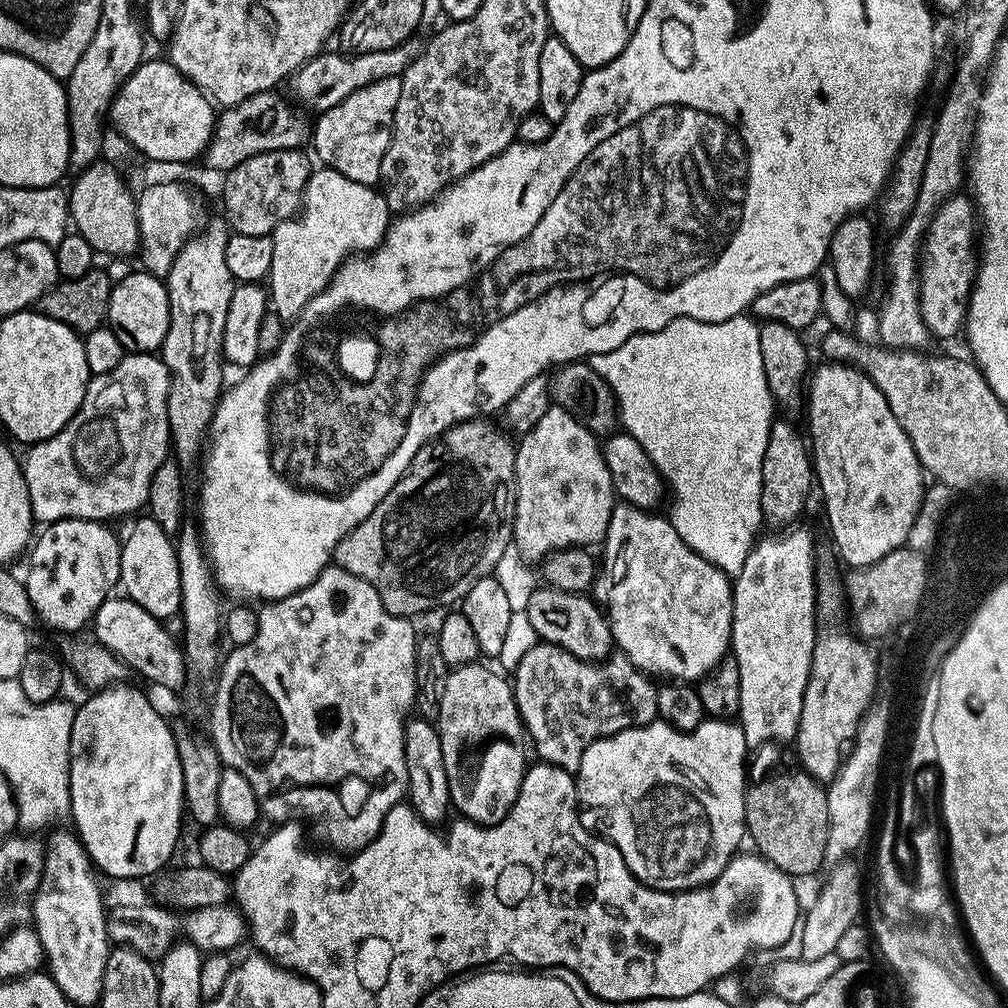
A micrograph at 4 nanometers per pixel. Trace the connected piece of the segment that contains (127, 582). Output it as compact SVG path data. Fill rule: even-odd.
M150 514L139 517L140 521L123 537L120 546L120 583L127 599L138 602L142 610L155 616L157 620L167 621L167 616L180 612L182 582L178 574L178 558L173 537Z

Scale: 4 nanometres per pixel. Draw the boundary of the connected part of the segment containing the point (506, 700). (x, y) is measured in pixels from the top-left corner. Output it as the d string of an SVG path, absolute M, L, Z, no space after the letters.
M473 662L453 667L449 671L440 695L438 731L442 742L446 778L452 795L451 807L455 811L457 808L460 811L457 813L463 819L487 826L504 820L518 798L526 771L526 763L524 764L526 733L524 725L520 722L520 711L516 709L511 683L499 671L491 672L482 665L483 663Z

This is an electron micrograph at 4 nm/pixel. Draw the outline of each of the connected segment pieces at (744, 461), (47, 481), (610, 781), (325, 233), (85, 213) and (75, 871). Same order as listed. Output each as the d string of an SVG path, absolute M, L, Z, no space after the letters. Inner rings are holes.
M741 314L732 316L722 322L702 322L692 320L689 316L682 316L678 320L671 320L667 326L657 332L642 332L632 336L622 346L609 352L603 352L591 357L590 365L593 370L612 388L615 396L615 405L618 409L618 420L623 431L636 440L638 446L650 458L650 462L660 473L661 481L672 491L672 514L670 521L674 530L703 560L721 568L729 577L736 577L746 562L748 552L758 539L761 531L762 513L760 510L760 491L762 490L762 458L766 454L766 442L772 429L774 413L774 399L768 389L766 374L763 372L761 347L759 345L759 327L751 315Z
M128 354L125 355L122 362L118 362L118 366L114 366L114 370L110 370L110 374L102 374L101 376L92 376L88 382L88 389L82 398L82 406L74 414L74 418L70 418L70 422L62 430L58 430L58 434L54 434L48 440L43 440L37 444L31 445L27 449L28 457L23 457L22 467L24 469L24 481L28 483L28 493L30 494L30 502L32 503L32 514L37 521L44 520L43 522L51 522L54 520L98 520L101 522L111 521L111 516L124 516L127 512L139 513L141 509L147 505L148 495L150 494L150 484L154 478L154 474L158 470L158 466L162 466L164 459L167 459L170 454L170 437L168 435L168 368L164 365L163 359L156 354ZM76 440L80 440L80 460L76 457Z
M705 718L698 727L692 732L679 732L677 728L672 727L670 724L663 722L653 722L651 724L643 724L640 728L627 728L621 732L616 732L613 736L604 736L601 740L595 740L594 743L589 746L586 750L586 754L582 754L582 762L580 763L580 771L575 773L574 779L576 782L576 795L579 803L584 804L588 808L597 808L600 811L600 816L604 819L603 831L606 833L607 839L611 840L612 845L619 850L622 854L622 858L626 862L626 866L632 871L632 875L644 884L647 888L656 888L659 892L687 892L690 888L703 888L705 884L711 884L713 880L717 880L722 874L722 870L726 870L726 866L731 862L733 856L737 855L739 846L743 840L746 840L746 829L744 827L744 793L746 791L746 779L744 780L744 759L747 758L749 752L750 756L750 745L746 742L746 738L742 734L739 723L733 722L728 718Z
M320 166L317 169L317 172L315 169L308 177L299 213L290 220L282 221L271 235L274 242L274 262L268 271L266 284L270 289L271 307L286 322L295 320L300 311L308 307L310 301L334 278L345 260L353 254L371 253L378 247L390 223L387 199L375 187L354 182L346 178L346 174L338 174L338 170L333 168Z
M104 158L95 160L92 164L86 165L85 168L79 169L75 173L76 181L72 184L72 192L70 188L67 193L68 215L75 231L79 232L82 238L86 238L86 242L90 242L93 252L97 254L105 252L108 256L135 257L140 247L140 231L138 230L138 218L136 217L137 197L134 192L132 196L127 182L120 177L119 170L114 165L107 164L106 160Z
M68 828L54 829L43 841L44 873L30 900L30 920L32 916L31 923L44 947L47 975L73 1005L95 1005L110 951L108 917L92 860L79 835Z

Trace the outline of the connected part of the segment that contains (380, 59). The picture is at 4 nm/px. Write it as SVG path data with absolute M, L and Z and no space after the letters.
M409 42L394 46L390 50L374 50L366 54L325 51L313 60L307 60L301 68L292 73L290 85L292 84L292 92L296 95L295 103L305 104L306 107L313 108L313 113L319 114L338 106L346 98L350 98L354 90L362 90L362 86L370 86L382 78L400 76L417 54L418 48L414 45L415 43Z

